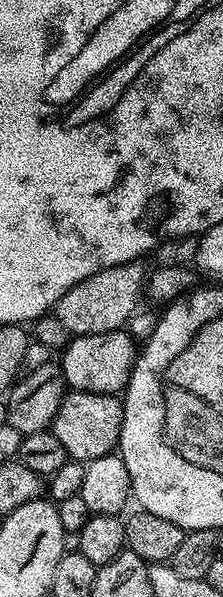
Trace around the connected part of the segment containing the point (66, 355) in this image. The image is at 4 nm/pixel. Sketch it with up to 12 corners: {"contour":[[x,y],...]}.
{"contour":[[123,329],[72,336],[63,377],[80,393],[119,395],[137,356]]}

